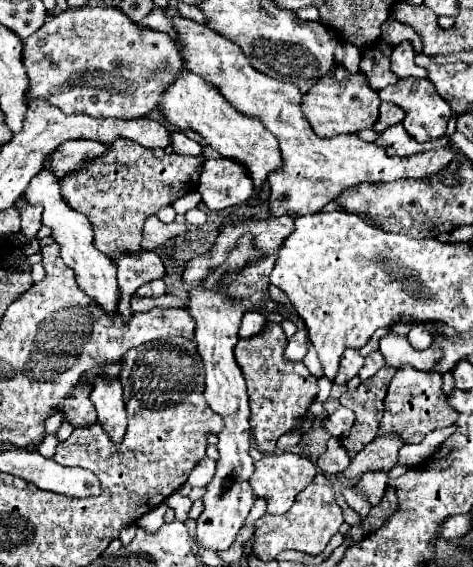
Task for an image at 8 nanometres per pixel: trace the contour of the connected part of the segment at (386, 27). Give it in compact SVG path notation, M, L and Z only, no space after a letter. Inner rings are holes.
M389 18L389 20L383 24L381 38L383 38L383 42L387 42L389 46L399 46L399 42L407 40L407 42L411 42L415 54L421 54L421 52L423 52L423 40L419 38L419 34L415 34L415 30L411 30L411 26L407 26L407 24L403 24L403 22L397 22L397 20L393 20L393 18Z

